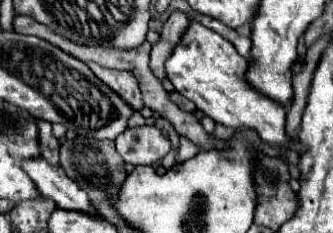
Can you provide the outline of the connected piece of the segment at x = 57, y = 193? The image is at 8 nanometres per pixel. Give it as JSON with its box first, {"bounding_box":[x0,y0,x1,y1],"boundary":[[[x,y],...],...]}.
{"bounding_box":[22,159,100,217],"boundary":[[[28,159],[22,161],[22,167],[36,183],[36,187],[42,191],[42,195],[52,199],[58,209],[80,211],[100,217],[100,213],[90,203],[86,191],[82,191],[78,183],[74,183],[60,167],[54,169],[46,159]]]}

